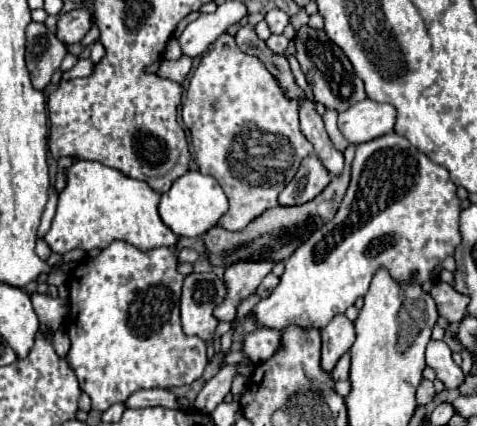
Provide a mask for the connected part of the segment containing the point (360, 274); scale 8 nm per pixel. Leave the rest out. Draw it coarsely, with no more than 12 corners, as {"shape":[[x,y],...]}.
{"shape":[[397,133],[357,145],[337,215],[253,317],[323,329],[437,281],[461,243],[449,171]]}

